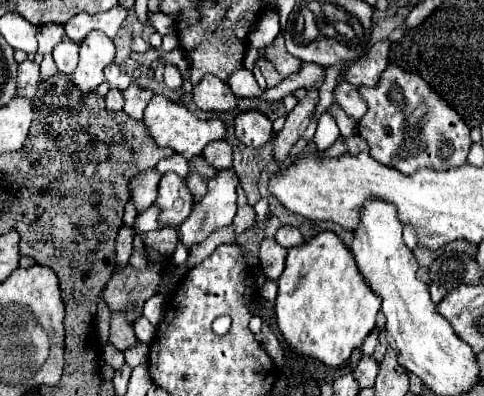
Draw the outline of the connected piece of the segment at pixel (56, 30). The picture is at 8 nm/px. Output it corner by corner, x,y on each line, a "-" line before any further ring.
44,24
38,28
38,54
50,54
52,48
64,38
62,24

